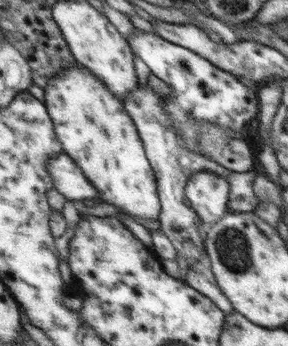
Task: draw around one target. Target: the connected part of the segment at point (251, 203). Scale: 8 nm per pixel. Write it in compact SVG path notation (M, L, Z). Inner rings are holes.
M257 170L251 172L239 173L231 172L229 176L230 194L228 199L228 209L235 212L254 211L260 202L255 197L252 185L256 178Z

